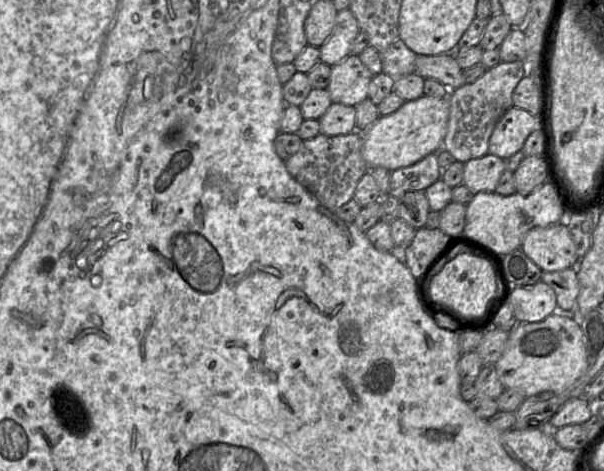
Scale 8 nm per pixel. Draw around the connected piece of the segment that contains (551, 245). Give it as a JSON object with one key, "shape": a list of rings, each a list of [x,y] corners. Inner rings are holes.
{"shape":[[[565,220],[547,227],[532,228],[519,249],[542,271],[576,268],[578,264],[575,243]]]}

